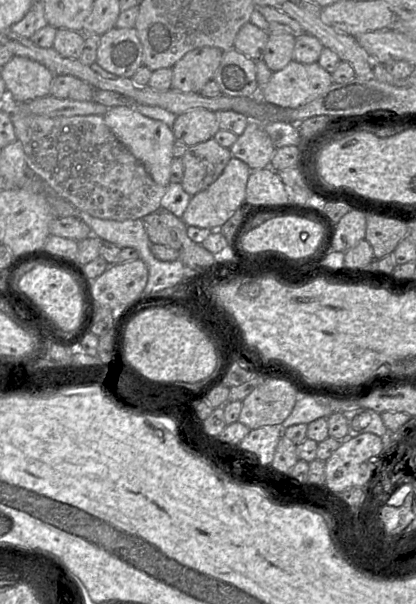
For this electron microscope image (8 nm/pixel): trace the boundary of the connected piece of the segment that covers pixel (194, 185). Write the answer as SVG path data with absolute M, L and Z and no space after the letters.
M214 138L189 146L182 157L184 191L193 196L207 188L221 175L231 158L230 149L220 146Z

